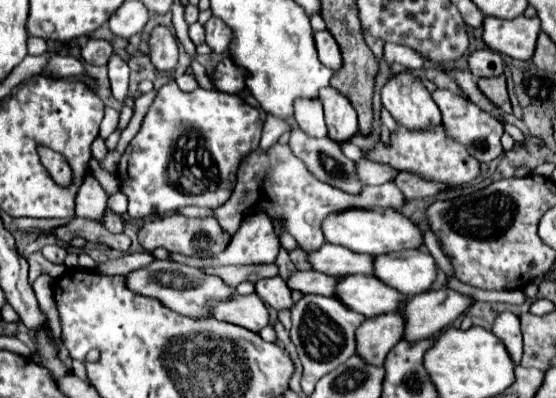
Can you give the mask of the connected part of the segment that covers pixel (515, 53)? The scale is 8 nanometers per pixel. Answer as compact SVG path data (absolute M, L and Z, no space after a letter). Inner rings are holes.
M518 16L512 20L484 18L484 42L490 50L510 56L514 60L530 60L536 48L536 38L540 32L540 20Z

